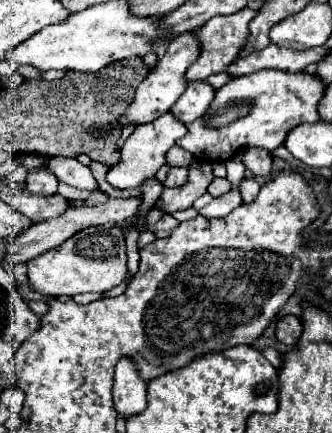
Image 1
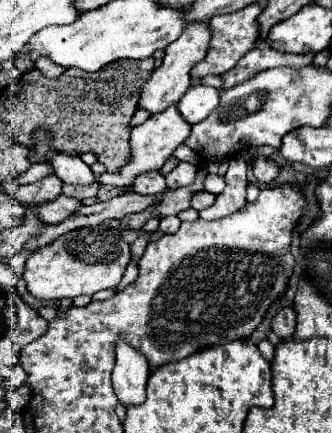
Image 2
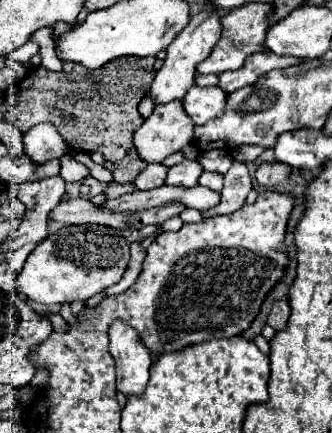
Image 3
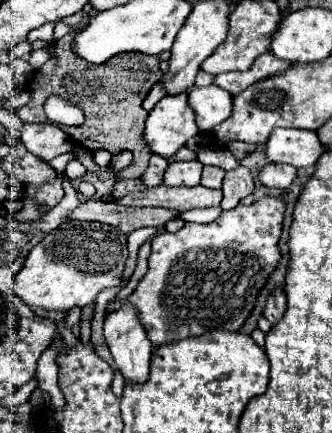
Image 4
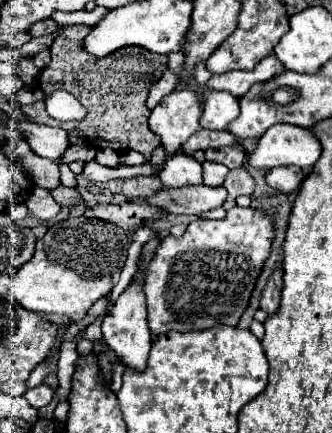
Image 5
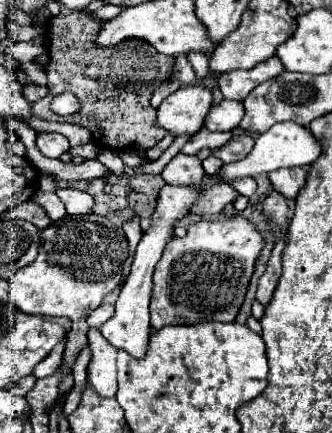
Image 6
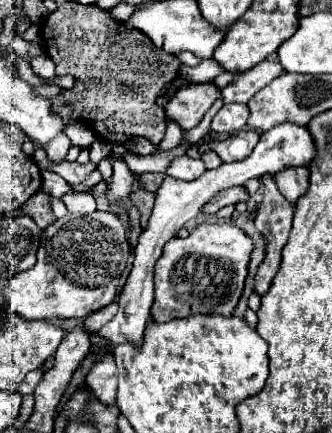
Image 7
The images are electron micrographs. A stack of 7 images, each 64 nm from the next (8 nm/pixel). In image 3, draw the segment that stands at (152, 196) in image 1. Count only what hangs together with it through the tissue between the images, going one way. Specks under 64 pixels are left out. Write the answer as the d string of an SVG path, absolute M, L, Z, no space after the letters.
M152 162L138 174L138 180L134 184L138 190L150 190L150 188L162 186L166 180L166 172L168 172L168 168L164 164Z

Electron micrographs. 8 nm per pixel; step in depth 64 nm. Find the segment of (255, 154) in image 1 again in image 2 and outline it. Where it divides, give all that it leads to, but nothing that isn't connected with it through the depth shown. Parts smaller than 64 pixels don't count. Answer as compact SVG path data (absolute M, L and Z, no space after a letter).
M256 158L256 162L254 162L254 176L256 176L258 182L270 184L270 182L274 182L278 178L278 174L280 174L280 166L274 160L270 160L270 158Z

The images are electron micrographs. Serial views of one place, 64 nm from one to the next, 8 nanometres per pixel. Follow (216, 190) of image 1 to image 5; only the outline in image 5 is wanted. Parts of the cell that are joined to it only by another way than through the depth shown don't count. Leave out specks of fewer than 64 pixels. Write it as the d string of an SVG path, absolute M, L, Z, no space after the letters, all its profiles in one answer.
M202 162L204 166L204 184L206 186L222 186L228 174L228 168L220 162Z

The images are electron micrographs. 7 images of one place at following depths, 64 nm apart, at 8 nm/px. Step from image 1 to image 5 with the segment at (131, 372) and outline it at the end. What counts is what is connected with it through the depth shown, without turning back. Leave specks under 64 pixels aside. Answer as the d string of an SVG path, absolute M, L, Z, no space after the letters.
M156 232L142 248L140 260L138 260L138 270L132 278L132 282L128 284L128 288L120 294L120 298L116 300L116 304L112 306L110 314L102 320L102 334L104 334L104 342L118 354L120 362L124 362L130 368L136 370L144 370L146 368L146 358L150 352L150 344L152 344L152 332L148 328L148 310L146 310L146 298L144 298L144 282L146 282L146 274L150 268L150 262L154 260L154 252L160 246L162 236Z

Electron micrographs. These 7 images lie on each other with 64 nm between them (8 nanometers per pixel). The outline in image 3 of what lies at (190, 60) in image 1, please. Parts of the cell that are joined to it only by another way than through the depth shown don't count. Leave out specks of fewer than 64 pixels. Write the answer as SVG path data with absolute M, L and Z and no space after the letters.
M204 4L202 10L194 16L190 16L190 22L188 26L176 36L176 40L166 48L166 60L164 60L164 66L156 72L156 78L154 78L154 84L152 84L152 90L148 92L156 104L166 104L170 100L176 100L176 98L182 98L188 88L194 84L194 76L196 76L196 66L206 60L210 56L210 52L214 50L214 46L218 44L220 36L222 36L222 22L220 22L222 14L220 10L216 10L212 4Z

